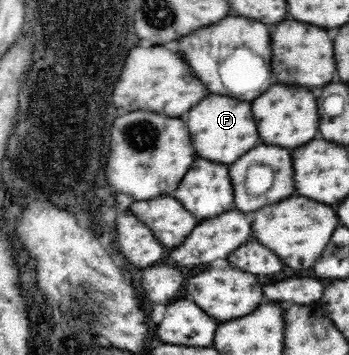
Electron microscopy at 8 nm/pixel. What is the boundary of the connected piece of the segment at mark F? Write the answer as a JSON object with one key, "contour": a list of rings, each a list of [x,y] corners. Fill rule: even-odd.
{"contour":[[[208,94],[184,115],[184,124],[196,155],[208,161],[224,164],[234,163],[240,155],[260,143],[256,121],[250,113],[248,101],[238,101],[236,97]]]}

